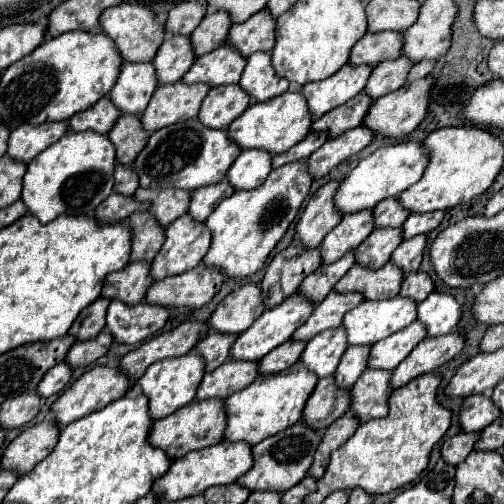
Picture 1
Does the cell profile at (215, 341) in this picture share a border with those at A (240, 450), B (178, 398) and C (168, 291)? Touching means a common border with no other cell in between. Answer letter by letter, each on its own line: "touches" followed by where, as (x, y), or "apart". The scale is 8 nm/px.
A: apart
B: touches (202, 357)
C: apart

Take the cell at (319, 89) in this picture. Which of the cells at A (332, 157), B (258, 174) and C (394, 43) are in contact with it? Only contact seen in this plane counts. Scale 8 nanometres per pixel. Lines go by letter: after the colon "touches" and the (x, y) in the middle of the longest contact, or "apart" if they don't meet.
A: apart
B: apart
C: touches (360, 64)

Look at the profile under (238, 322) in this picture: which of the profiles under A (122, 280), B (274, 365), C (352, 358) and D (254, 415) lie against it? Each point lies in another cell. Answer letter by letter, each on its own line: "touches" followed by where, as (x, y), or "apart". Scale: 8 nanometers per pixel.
A: apart
B: apart
C: apart
D: apart

